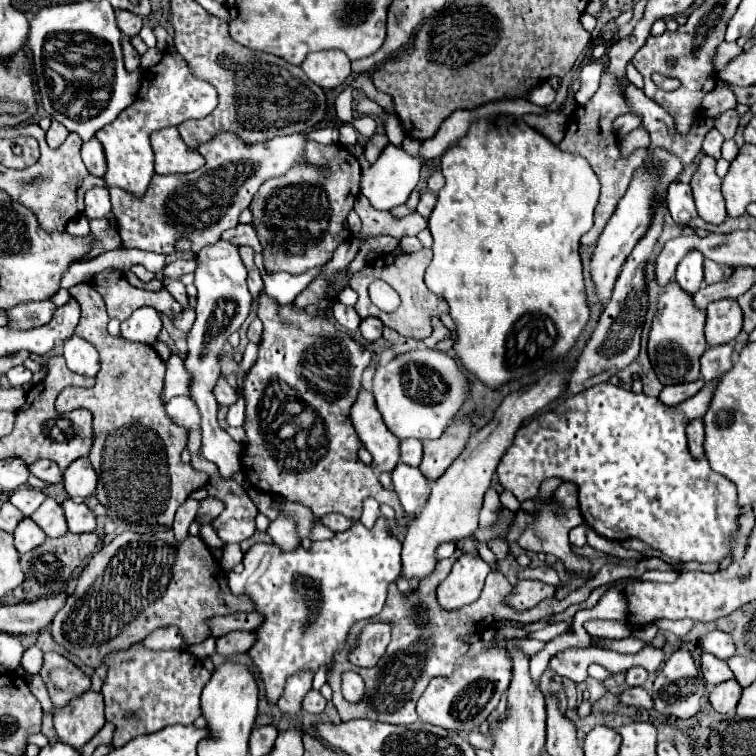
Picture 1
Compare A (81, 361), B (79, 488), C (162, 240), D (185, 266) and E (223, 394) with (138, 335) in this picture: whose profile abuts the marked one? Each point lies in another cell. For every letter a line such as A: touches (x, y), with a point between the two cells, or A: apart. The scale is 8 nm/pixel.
A: apart
B: apart
C: apart
D: apart
E: apart

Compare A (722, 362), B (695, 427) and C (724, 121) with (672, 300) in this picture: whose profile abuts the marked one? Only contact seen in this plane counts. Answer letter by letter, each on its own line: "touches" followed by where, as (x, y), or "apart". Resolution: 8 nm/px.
A: touches (699, 362)
B: apart
C: apart

